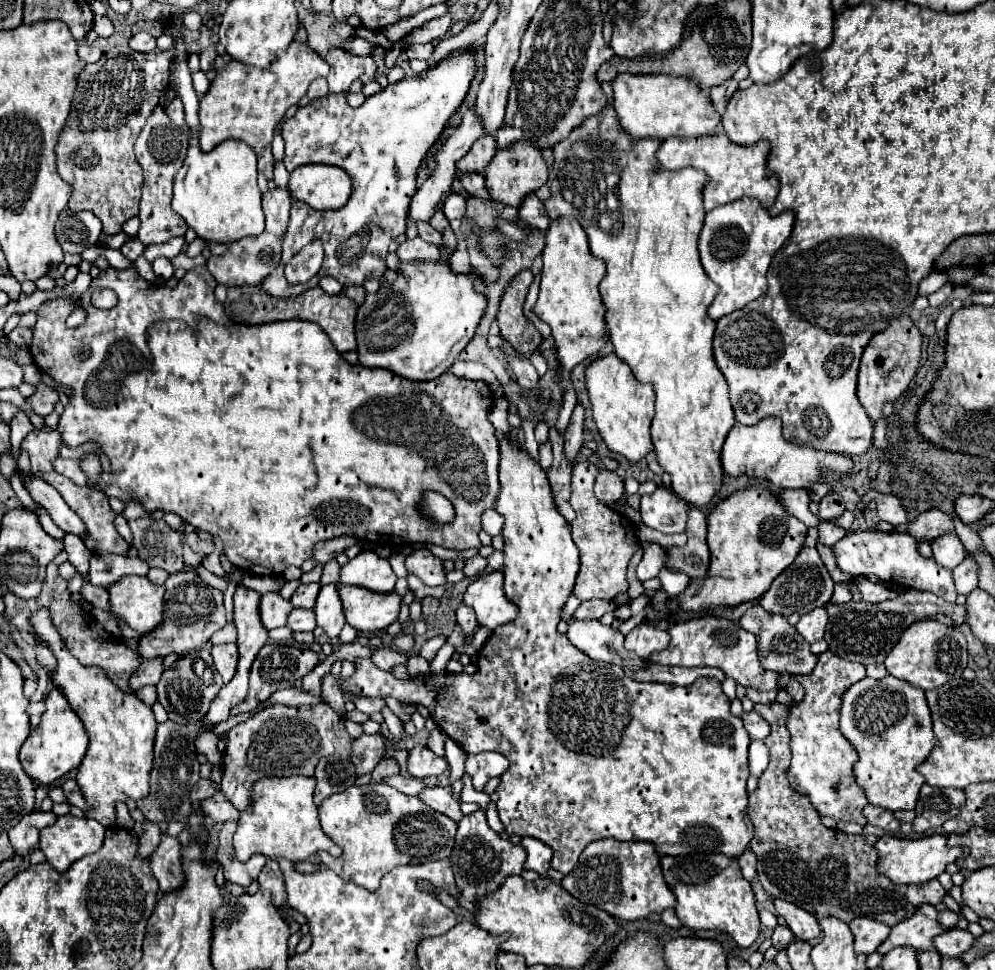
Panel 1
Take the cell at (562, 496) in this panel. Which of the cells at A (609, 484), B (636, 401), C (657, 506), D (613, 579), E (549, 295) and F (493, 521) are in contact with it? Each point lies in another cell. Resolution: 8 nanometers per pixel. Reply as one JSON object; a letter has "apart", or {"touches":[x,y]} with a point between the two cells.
{"A":"apart","B":"apart","C":"apart","D":{"touches":[569,496]},"E":{"touches":[557,431]},"F":"apart"}

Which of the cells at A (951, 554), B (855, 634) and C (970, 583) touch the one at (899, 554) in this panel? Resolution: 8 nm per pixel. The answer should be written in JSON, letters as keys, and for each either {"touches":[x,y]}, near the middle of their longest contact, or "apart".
{"A":{"touches":[941,565]},"B":{"touches":[933,594]},"C":{"touches":[954,582]}}

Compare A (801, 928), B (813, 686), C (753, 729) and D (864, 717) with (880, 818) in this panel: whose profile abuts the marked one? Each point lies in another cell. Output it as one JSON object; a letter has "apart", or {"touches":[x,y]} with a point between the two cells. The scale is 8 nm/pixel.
{"A":"apart","B":{"touches":[863,814]},"C":"apart","D":{"touches":[881,806]}}

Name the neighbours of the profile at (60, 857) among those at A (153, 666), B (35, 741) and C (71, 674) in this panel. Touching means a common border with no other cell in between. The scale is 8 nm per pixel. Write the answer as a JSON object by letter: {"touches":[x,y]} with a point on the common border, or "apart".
{"A":"apart","B":"apart","C":{"touches":[95,820]}}

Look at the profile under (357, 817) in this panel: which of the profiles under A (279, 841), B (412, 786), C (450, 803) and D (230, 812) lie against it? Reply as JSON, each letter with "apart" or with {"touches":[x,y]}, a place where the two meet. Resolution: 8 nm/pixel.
{"A":{"touches":[329,838]},"B":{"touches":[399,790]},"C":{"touches":[436,810]},"D":"apart"}

